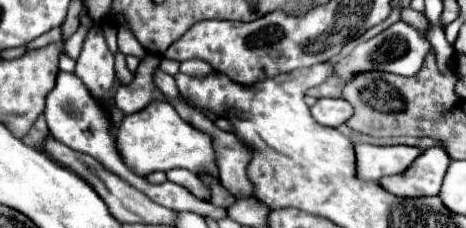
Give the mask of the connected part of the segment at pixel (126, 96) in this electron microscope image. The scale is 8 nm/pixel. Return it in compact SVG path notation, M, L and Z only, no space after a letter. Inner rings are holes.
M149 55L141 61L141 69L135 73L135 81L129 85L121 85L115 95L115 107L129 113L137 113L147 107L153 99L165 101L159 89L153 85L153 69L159 65L159 55Z

